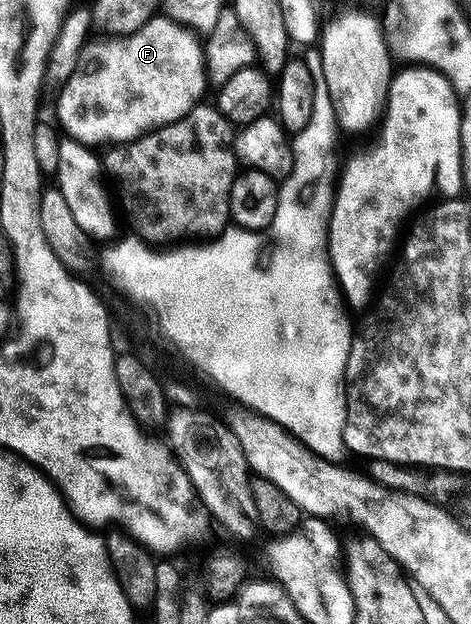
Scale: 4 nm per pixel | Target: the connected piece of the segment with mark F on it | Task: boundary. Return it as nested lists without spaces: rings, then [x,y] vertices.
[[[154,16],[130,34],[101,36],[98,42],[86,41],[77,61],[75,72],[66,82],[60,83],[61,95],[57,98],[57,118],[60,129],[70,139],[92,148],[105,148],[110,144],[124,144],[148,130],[157,130],[171,124],[202,101],[207,91],[205,52],[203,42],[188,26],[180,26],[164,16]]]

